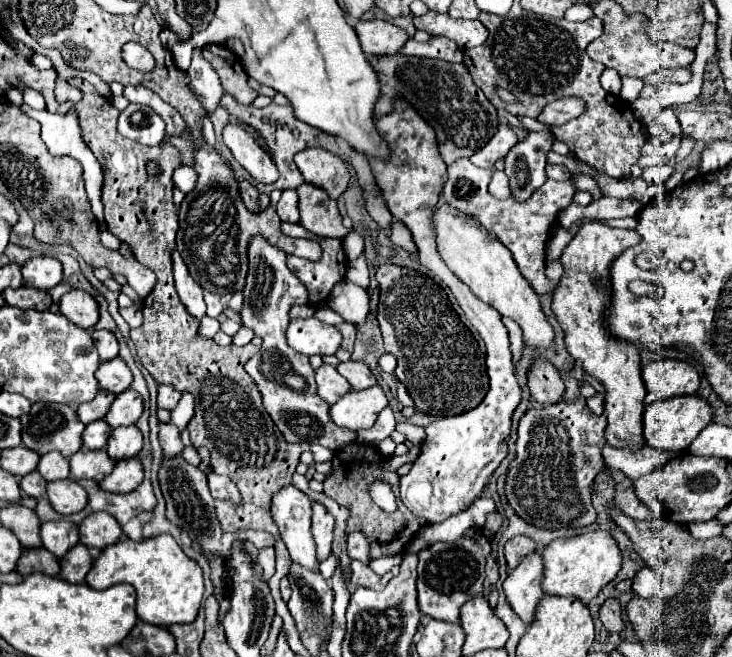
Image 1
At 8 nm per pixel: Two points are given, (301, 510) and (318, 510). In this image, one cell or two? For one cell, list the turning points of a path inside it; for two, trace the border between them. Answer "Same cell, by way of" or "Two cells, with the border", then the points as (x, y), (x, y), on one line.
Two cells, with the border (312, 502), (312, 525), (310, 526), (310, 532), (313, 534), (314, 546), (316, 548), (316, 558), (320, 564)

